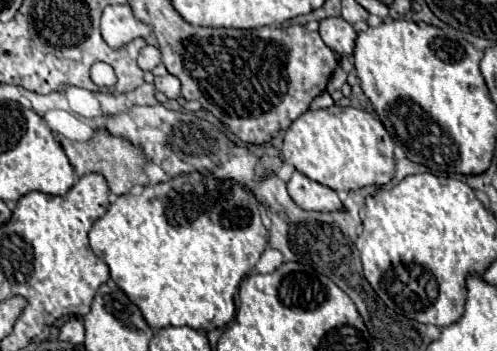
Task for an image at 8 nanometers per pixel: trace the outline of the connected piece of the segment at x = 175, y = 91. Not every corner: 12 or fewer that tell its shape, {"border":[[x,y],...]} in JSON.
{"border":[[173,74],[157,76],[155,88],[179,98],[181,84]]}

